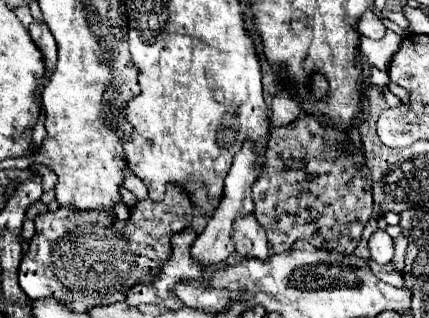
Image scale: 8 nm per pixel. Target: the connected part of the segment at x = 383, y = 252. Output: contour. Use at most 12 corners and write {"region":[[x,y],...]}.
{"region":[[386,230],[370,236],[372,260],[388,264],[394,256],[394,242]]}

